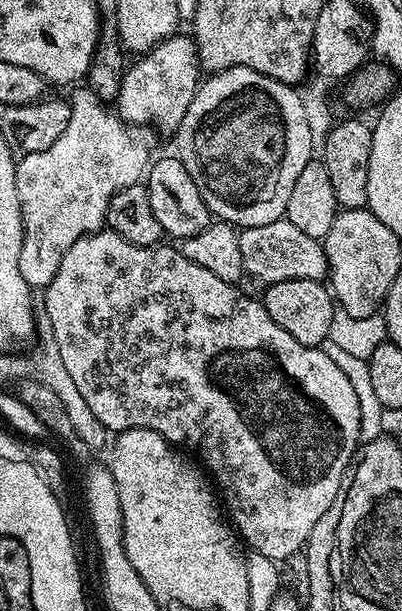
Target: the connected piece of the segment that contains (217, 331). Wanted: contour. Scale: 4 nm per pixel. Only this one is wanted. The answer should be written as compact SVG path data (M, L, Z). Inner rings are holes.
M110 231L88 233L79 239L63 256L61 267L50 285L46 286L45 293L45 314L52 324L62 362L81 391L82 398L89 403L90 410L108 431L117 434L124 433L127 429L148 429L157 431L176 447L192 449L196 453L194 456L213 478L229 517L231 512L230 520L237 526L238 536L244 542L247 540L254 552L267 556L276 563L283 563L286 557L293 556L298 549L300 552L306 546L313 527L317 527L317 519L321 519L321 515L329 511L333 495L337 495L337 487L351 462L351 456L361 444L361 411L357 407L353 383L349 383L348 376L325 355L325 351L319 347L297 343L297 339L293 339L289 331L277 327L277 323L269 319L262 300L255 298L254 301L249 294L242 293L239 287L217 279L217 275L205 271L205 267L197 267L197 263L185 259L178 248L170 249L167 243L134 245Z

